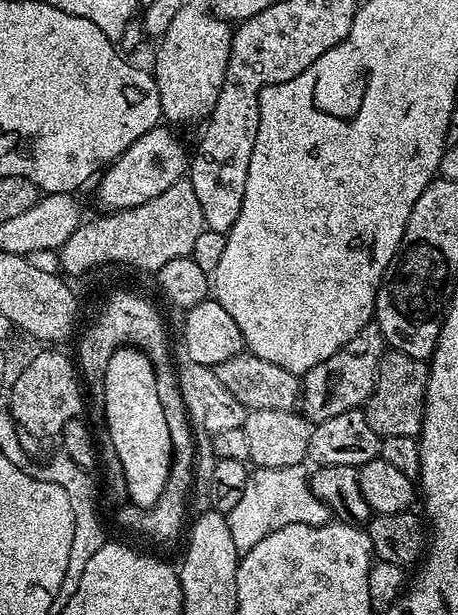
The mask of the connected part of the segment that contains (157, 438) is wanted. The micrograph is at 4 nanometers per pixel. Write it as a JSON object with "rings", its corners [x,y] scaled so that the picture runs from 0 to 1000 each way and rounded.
{"rings":[[[286,559],[247,569],[240,585],[231,589],[227,629],[231,644],[225,691],[236,693],[234,717],[249,722],[249,735],[258,735],[258,748],[266,748],[266,767],[275,767],[275,793],[286,821],[297,826],[334,823],[358,798],[380,733],[371,715],[371,696],[362,689],[362,670],[354,663],[354,650],[345,650],[345,618],[332,584],[321,582],[314,571],[299,569]]]}

